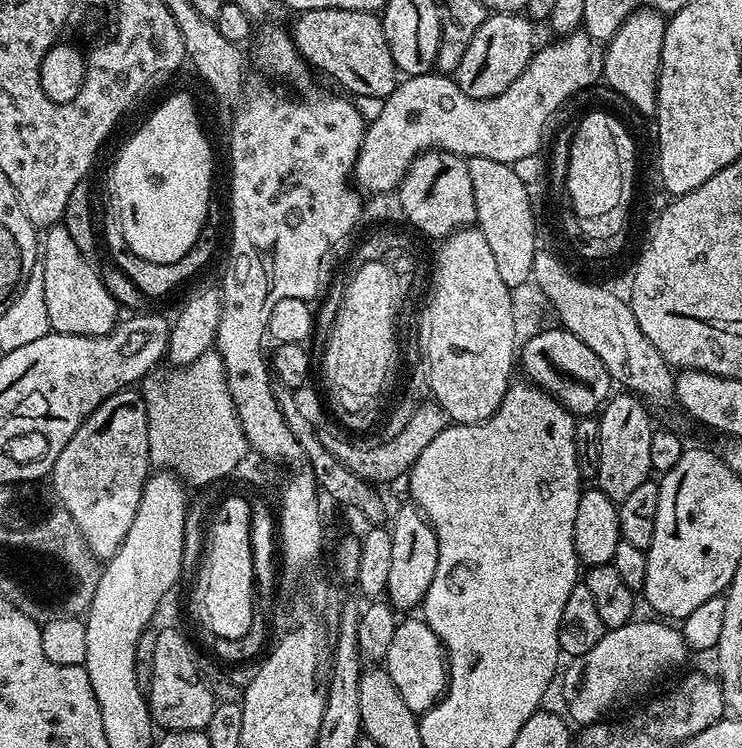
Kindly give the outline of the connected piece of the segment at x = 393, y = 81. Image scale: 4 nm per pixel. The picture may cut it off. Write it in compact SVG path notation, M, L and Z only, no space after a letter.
M310 10L301 12L295 17L296 25L291 25L292 40L296 49L309 65L313 64L320 72L325 72L332 80L341 84L345 93L356 96L377 96L383 98L396 89L398 69L390 54L390 46L386 42L384 21L377 13L362 10Z

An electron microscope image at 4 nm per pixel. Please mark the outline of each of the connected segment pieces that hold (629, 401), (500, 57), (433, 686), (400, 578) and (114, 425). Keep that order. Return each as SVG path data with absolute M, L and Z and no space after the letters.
M635 394L613 395L599 413L600 461L595 483L617 502L625 500L642 482L653 475L650 466L650 438L654 431L652 420L644 409L645 401Z
M497 12L485 18L478 34L470 38L470 46L466 46L466 54L462 54L462 62L456 67L456 85L475 100L489 100L502 94L532 61L532 27L533 21L527 15L515 12Z
M422 618L401 619L394 630L394 638L396 640L390 642L390 650L383 661L388 674L412 712L429 712L444 695L448 683L445 646L438 634L434 634L434 630L430 630L430 626Z
M415 506L398 509L396 517L391 517L390 531L394 547L390 549L390 582L386 599L397 610L419 609L424 603L426 590L430 590L430 582L434 582L434 574L438 570L436 532L428 517Z
M136 390L115 392L106 402L102 402L78 426L78 430L66 442L66 450L58 454L50 473L51 491L70 510L74 526L78 526L84 545L97 561L106 562L119 550L134 514L138 514L140 499L144 493L144 483L150 475L148 459L148 415L143 395Z

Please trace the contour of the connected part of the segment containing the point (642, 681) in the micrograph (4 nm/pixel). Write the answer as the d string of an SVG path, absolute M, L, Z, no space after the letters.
M660 618L640 619L633 619L631 624L621 628L607 629L591 650L575 657L569 663L572 665L563 669L566 716L573 725L587 726L605 719L615 704L642 695L655 680L678 667L684 655L689 655L690 649L684 643L684 634L679 627Z

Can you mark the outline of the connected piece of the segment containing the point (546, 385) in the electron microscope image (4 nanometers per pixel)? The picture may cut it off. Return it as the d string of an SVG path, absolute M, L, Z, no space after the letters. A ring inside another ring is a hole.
M563 326L548 328L545 332L533 331L523 341L518 360L524 363L524 372L531 383L541 387L550 396L556 397L558 403L580 418L588 418L601 411L602 405L609 399L614 388L612 375L602 366L602 358L578 338L570 334ZM556 368L568 380L556 380Z

